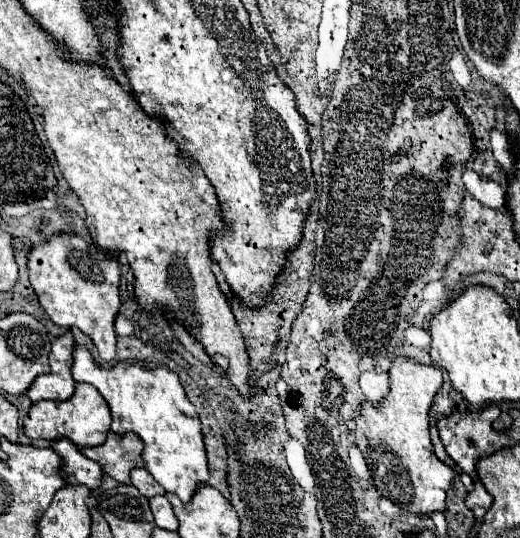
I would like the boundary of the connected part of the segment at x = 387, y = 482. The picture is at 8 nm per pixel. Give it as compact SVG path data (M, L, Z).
M397 358L391 364L389 370L390 392L381 402L381 406L371 406L365 402L365 410L359 412L357 424L355 424L355 444L363 452L367 466L371 470L373 482L381 496L397 504L399 508L411 512L411 514L433 514L433 512L445 512L445 498L447 490L453 486L455 470L443 462L433 452L431 434L429 434L429 410L433 406L433 398L441 390L443 376L441 370L435 366L425 366L407 358Z

